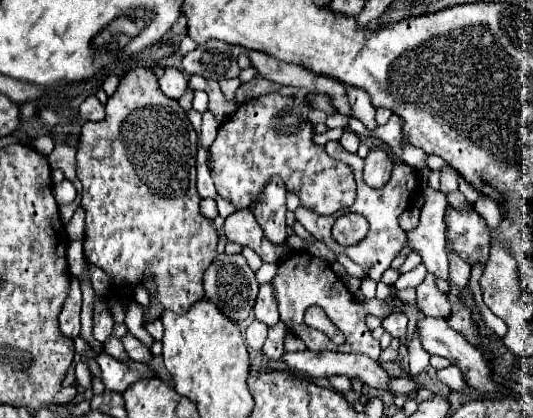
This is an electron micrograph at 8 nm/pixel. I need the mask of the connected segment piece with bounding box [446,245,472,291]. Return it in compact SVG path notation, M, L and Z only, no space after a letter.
M446 245L446 255L450 259L450 281L452 281L452 285L458 285L464 291L466 283L470 279L472 265L468 261L464 261L458 253L450 251L450 245Z

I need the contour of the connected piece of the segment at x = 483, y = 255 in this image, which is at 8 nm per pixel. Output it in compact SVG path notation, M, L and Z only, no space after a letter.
M446 209L448 241L454 251L470 259L470 263L486 261L490 249L490 229L476 211L456 211Z

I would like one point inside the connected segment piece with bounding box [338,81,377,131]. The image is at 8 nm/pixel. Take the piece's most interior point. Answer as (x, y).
(361, 106)

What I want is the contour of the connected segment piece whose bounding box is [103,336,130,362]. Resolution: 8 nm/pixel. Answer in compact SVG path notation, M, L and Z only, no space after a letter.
M110 336L108 341L103 344L103 350L108 355L121 361L130 361L130 357L127 355L124 347L119 339L114 336Z

